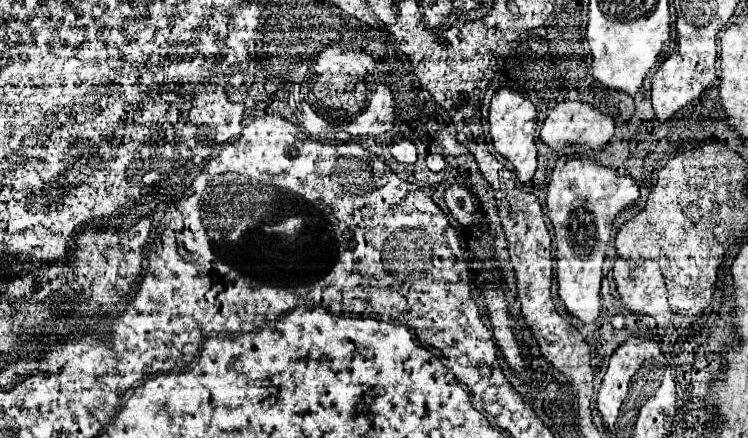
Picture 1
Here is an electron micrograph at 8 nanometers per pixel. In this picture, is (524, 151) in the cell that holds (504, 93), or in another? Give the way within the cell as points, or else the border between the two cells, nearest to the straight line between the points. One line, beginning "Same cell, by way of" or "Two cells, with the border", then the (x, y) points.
Same cell, by way of (518, 138)

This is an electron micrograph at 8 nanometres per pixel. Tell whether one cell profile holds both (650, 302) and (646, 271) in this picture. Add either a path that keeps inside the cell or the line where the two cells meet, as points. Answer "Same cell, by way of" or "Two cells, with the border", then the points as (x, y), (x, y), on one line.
Same cell, by way of (641, 287)

